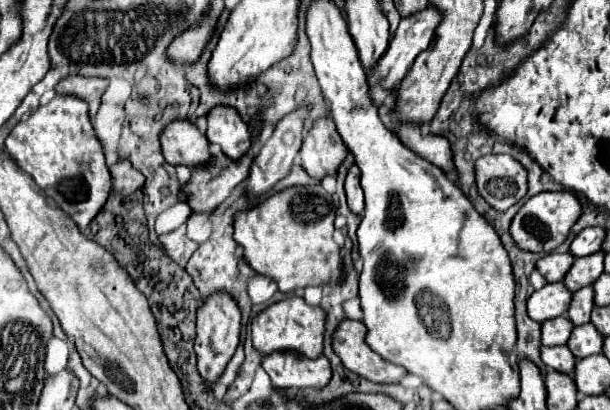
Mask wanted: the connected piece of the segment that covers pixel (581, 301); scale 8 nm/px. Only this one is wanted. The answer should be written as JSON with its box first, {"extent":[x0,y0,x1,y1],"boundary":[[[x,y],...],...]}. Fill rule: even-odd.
{"extent":[568,287,594,325],"boundary":[[[582,287],[580,291],[576,291],[572,295],[572,303],[568,307],[568,319],[574,325],[584,325],[590,321],[590,313],[594,309],[592,303],[592,289],[590,287]]]}

